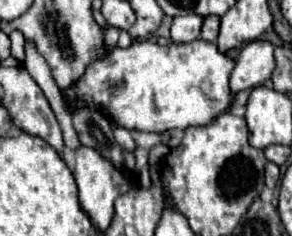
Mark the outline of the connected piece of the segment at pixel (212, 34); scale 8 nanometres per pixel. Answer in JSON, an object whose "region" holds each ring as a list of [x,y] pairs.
{"region":[[[206,16],[204,26],[202,26],[202,38],[208,42],[216,42],[220,32],[220,18],[218,16]]]}

